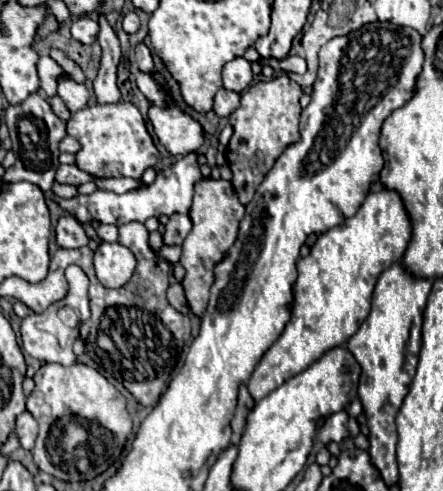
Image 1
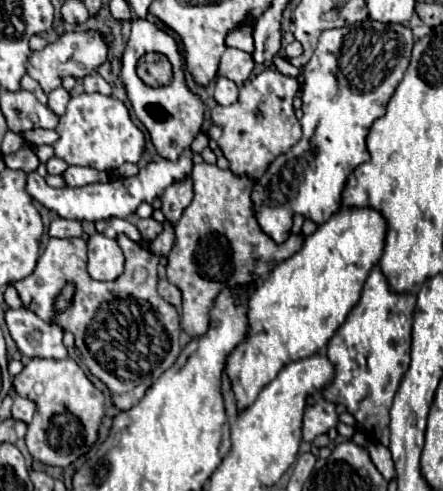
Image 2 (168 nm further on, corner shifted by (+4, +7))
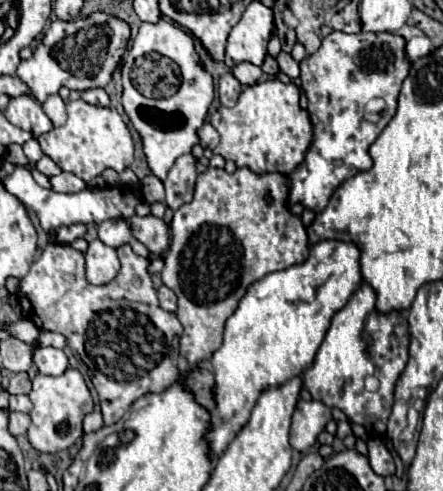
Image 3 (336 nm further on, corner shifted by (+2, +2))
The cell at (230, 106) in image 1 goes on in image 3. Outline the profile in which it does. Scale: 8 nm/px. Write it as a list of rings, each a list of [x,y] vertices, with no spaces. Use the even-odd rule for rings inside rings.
[[[226,72],[226,74],[220,78],[220,84],[218,84],[218,96],[220,96],[222,106],[234,106],[234,104],[238,102],[240,92],[242,92],[240,82],[238,82],[230,72]]]

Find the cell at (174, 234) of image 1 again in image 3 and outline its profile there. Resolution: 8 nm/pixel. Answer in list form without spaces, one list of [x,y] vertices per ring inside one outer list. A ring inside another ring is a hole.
[[[184,154],[172,166],[168,178],[164,180],[166,200],[164,204],[172,210],[178,210],[182,204],[192,202],[196,184],[196,158],[192,154]]]

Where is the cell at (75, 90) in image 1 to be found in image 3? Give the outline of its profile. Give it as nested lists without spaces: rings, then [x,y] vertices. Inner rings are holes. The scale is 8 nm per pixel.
[[[60,94],[50,96],[50,98],[42,104],[42,108],[44,108],[44,112],[48,114],[48,118],[52,120],[54,126],[66,124],[66,104],[64,104],[64,100],[60,98]]]

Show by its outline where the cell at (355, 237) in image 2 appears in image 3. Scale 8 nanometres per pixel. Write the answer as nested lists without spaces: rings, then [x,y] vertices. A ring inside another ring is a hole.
[[[320,240],[310,246],[310,256],[302,264],[294,264],[286,270],[280,270],[278,274],[268,274],[266,278],[262,278],[262,282],[254,282],[254,286],[250,286],[250,290],[238,304],[238,310],[230,316],[230,322],[226,322],[224,342],[210,360],[216,374],[218,402],[216,410],[212,410],[212,430],[208,434],[214,462],[228,448],[238,430],[248,422],[250,412],[264,388],[280,386],[312,366],[318,346],[322,344],[322,338],[330,328],[332,316],[346,306],[346,302],[360,288],[360,284],[360,248],[354,242]]]

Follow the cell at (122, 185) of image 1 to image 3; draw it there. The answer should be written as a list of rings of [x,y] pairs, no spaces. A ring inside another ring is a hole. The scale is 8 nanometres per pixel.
[[[62,172],[58,176],[52,176],[50,182],[52,182],[54,192],[80,192],[86,188],[86,182],[70,172]]]

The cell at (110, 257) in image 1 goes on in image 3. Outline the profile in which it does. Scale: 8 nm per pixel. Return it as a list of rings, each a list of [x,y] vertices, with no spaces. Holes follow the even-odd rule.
[[[100,240],[90,242],[86,250],[86,278],[90,284],[108,284],[116,278],[120,270],[120,260],[114,248]]]

